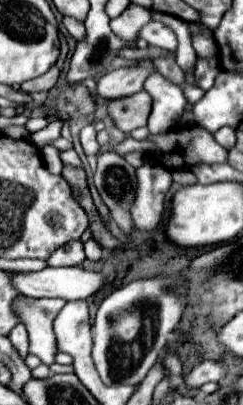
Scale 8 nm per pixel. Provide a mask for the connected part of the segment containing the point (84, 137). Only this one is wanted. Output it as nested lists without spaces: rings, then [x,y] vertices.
[[[91,124],[81,130],[81,146],[83,146],[83,150],[85,150],[87,156],[89,156],[89,154],[99,154],[99,150],[101,150],[95,134],[97,134],[97,132],[95,132],[95,128],[93,128]]]

